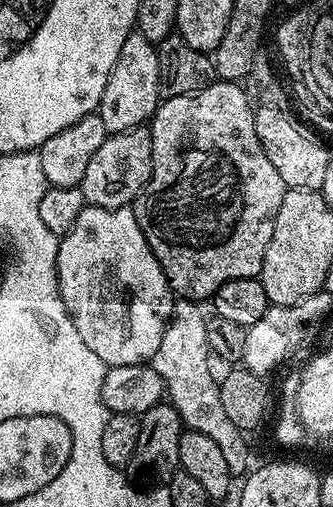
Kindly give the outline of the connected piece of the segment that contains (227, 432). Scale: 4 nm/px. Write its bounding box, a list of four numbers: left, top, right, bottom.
[149,298,251,478]

